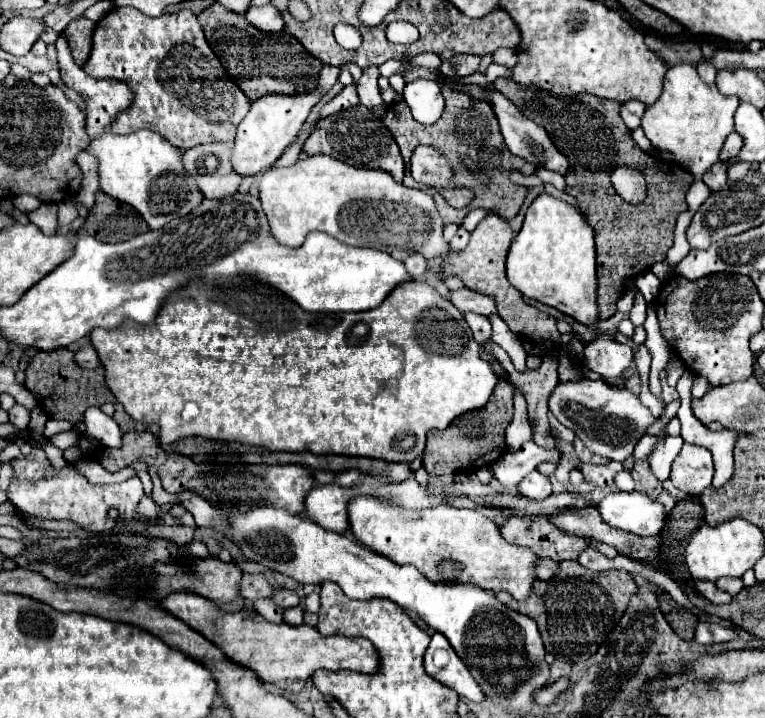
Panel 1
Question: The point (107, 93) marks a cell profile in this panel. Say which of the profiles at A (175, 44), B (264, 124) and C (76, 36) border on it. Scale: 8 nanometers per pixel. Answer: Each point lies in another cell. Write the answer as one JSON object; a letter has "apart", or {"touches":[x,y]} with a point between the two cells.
{"A":{"touches":[113,79]},"B":"apart","C":{"touches":[70,51]}}

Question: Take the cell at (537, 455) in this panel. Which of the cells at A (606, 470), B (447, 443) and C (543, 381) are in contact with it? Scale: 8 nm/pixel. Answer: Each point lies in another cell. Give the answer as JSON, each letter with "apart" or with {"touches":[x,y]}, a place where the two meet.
{"A":"apart","B":{"touches":[498,457]},"C":{"touches":[543,447]}}

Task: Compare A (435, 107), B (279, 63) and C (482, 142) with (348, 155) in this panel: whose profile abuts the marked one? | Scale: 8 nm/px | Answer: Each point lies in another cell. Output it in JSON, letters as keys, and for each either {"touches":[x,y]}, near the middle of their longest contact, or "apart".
{"A":"apart","B":"apart","C":{"touches":[394,140]}}

